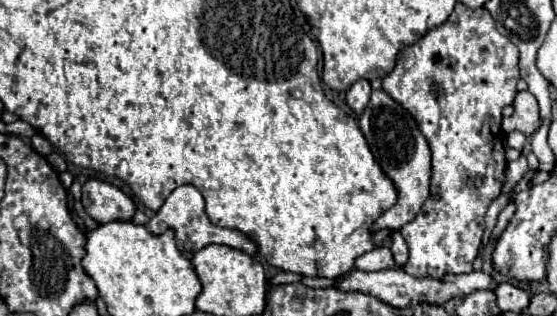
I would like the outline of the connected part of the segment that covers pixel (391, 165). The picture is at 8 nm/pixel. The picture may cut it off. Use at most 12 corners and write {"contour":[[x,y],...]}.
{"contour":[[372,91],[358,119],[396,205],[370,231],[398,231],[428,199],[430,147],[412,115]]}

